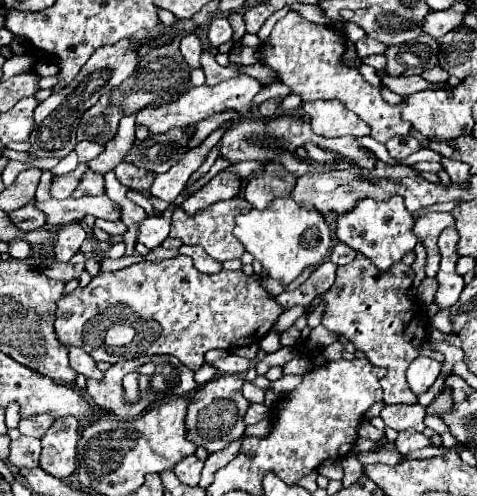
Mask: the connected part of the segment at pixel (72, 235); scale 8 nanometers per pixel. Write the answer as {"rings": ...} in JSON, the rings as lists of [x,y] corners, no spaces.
{"rings":[[[74,222],[63,226],[58,232],[58,240],[54,246],[56,258],[68,262],[79,250],[86,239],[86,232],[80,223]]]}

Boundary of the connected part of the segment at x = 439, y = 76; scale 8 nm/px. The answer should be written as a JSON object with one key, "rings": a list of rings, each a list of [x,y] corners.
{"rings":[[[431,68],[431,70],[425,70],[421,76],[423,76],[427,82],[437,84],[437,86],[441,86],[441,84],[445,84],[445,82],[449,80],[449,74],[447,74],[443,68]]]}

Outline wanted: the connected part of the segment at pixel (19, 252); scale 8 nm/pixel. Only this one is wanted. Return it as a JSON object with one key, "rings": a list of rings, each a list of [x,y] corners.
{"rings":[[[13,240],[9,242],[9,256],[11,258],[17,258],[17,260],[27,260],[29,258],[29,244],[25,240]]]}

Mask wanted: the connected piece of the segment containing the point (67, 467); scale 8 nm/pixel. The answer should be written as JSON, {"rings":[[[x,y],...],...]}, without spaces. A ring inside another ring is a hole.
{"rings":[[[59,418],[41,438],[41,468],[55,478],[67,478],[75,470],[79,430],[75,418]]]}

